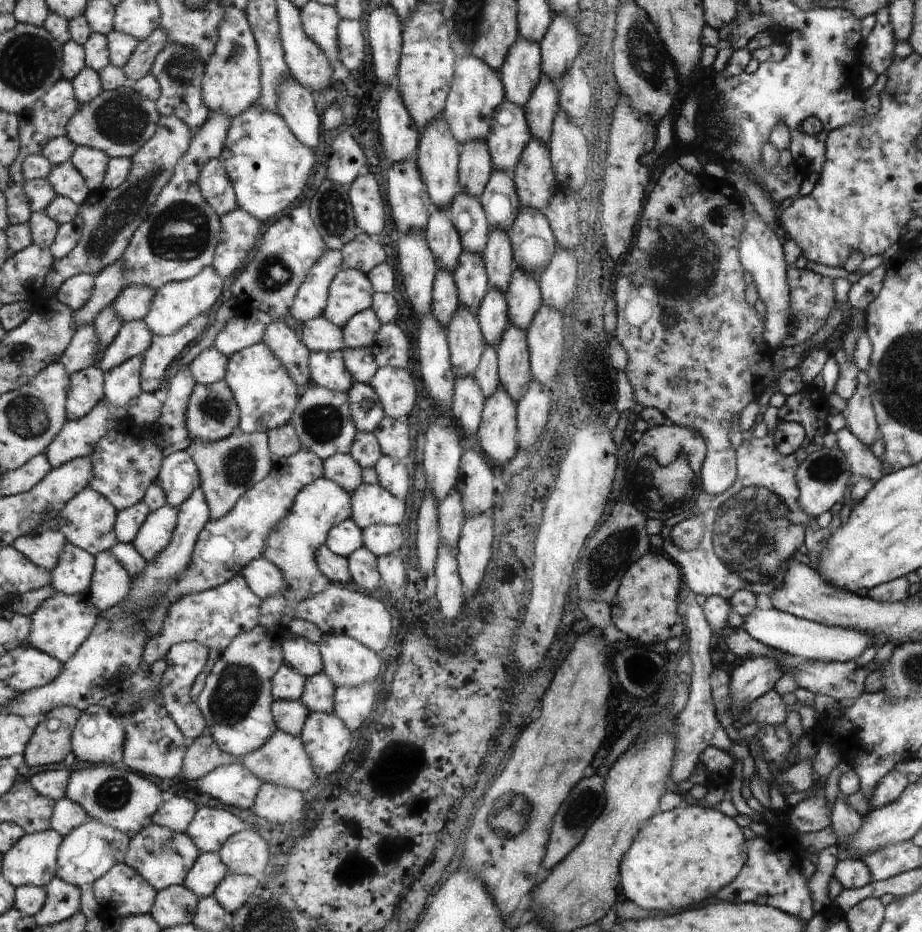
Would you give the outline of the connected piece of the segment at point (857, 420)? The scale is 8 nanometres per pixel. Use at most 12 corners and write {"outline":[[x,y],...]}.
{"outline":[[868,375],[841,413],[845,427],[870,448],[878,430]]}

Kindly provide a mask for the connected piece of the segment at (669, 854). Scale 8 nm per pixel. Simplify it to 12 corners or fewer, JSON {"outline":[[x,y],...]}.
{"outline":[[658,812],[622,859],[640,908],[676,912],[745,866],[733,818]]}

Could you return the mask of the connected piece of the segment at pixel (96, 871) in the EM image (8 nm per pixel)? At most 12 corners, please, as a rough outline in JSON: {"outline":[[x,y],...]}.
{"outline":[[100,819],[65,837],[57,876],[94,884],[126,863],[131,838]]}

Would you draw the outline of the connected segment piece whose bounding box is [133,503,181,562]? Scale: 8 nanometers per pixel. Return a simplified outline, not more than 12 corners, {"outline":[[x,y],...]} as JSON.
{"outline":[[181,508],[153,512],[133,543],[147,561],[173,543]]}

